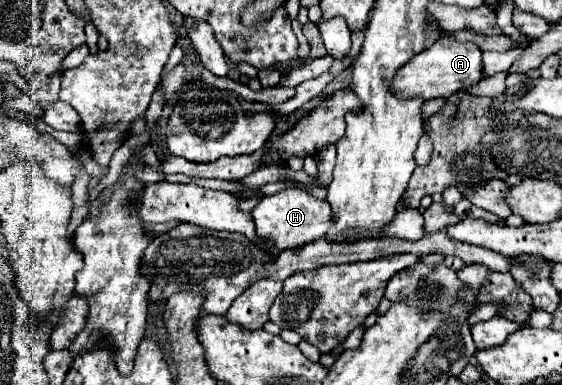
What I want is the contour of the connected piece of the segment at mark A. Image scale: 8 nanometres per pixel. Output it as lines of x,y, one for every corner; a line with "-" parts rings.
442,35
426,51
418,53
398,75
394,75
394,91
408,99
410,95
422,95
424,99
450,97
454,91
466,91
484,79
482,51
474,43
460,43
452,35

